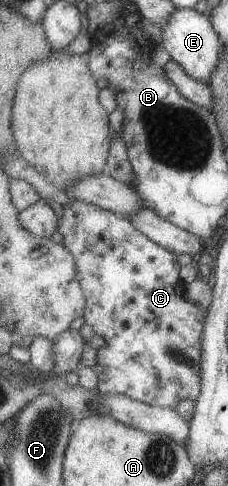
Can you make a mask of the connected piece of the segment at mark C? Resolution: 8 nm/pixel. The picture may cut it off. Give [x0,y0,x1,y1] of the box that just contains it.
[58,199,208,407]

